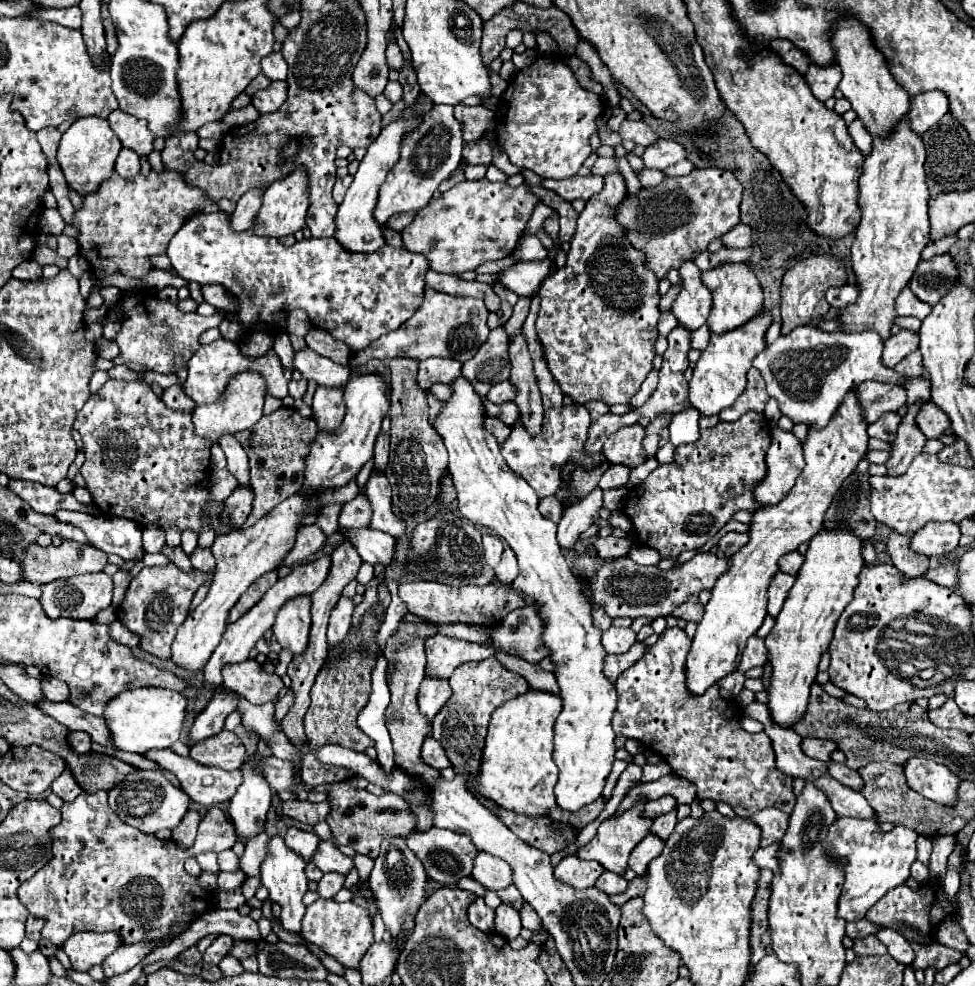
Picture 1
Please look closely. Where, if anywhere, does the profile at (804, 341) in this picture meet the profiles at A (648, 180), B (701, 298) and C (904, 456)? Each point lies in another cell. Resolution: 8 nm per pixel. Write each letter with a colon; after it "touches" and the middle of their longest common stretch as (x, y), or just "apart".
A: apart
B: apart
C: touches (916, 401)

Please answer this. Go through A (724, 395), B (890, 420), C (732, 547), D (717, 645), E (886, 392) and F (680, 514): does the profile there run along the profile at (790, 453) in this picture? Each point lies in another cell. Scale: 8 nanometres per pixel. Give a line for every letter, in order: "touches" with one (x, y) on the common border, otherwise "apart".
A: apart
B: apart
C: apart
D: touches (794, 481)
E: apart
F: touches (766, 469)

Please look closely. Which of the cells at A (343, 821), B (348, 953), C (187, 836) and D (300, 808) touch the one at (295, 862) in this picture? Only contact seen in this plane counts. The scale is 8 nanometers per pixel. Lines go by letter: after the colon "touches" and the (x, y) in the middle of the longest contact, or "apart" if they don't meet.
A: apart
B: touches (301, 919)
C: apart
D: apart

